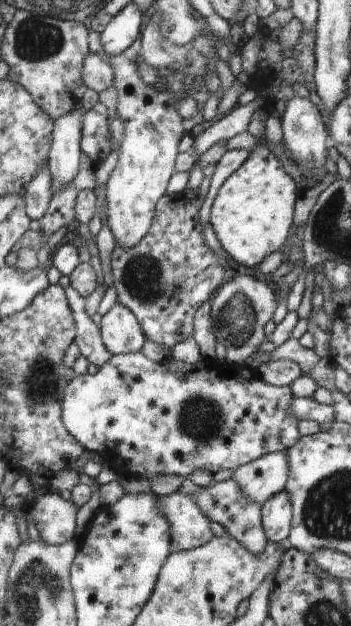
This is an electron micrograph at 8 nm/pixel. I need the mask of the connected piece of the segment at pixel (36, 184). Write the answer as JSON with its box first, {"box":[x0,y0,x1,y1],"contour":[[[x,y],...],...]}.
{"box":[24,161,53,220],"contour":[[[47,161],[45,165],[39,169],[39,172],[32,178],[32,181],[27,185],[27,190],[24,195],[25,198],[25,212],[28,214],[30,220],[41,219],[48,209],[53,193],[51,191],[51,177],[49,169],[47,168]]]}

